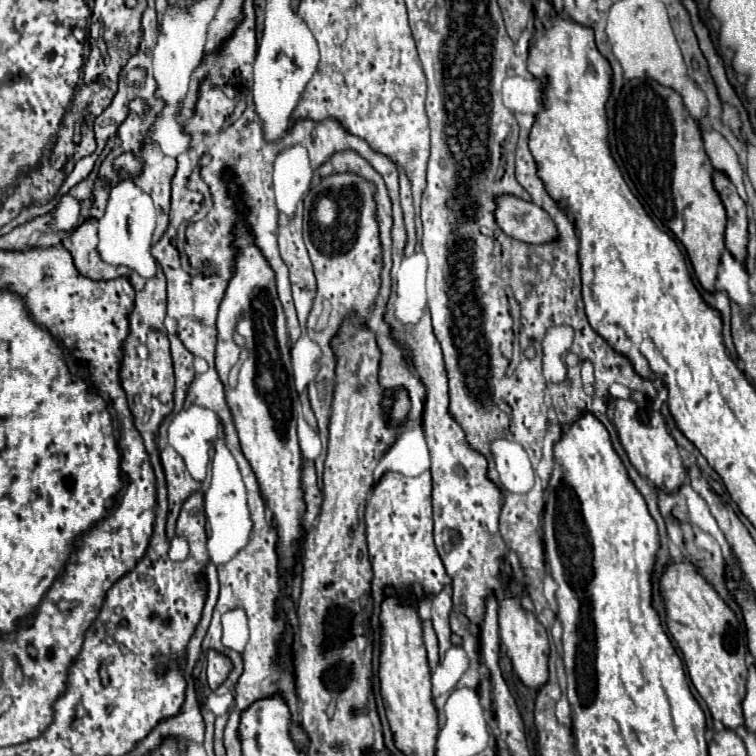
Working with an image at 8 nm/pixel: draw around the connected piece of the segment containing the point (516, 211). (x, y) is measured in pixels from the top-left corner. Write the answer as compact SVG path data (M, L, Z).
M512 195L496 197L496 203L498 203L496 221L506 235L534 245L558 239L554 221L538 205L522 201Z

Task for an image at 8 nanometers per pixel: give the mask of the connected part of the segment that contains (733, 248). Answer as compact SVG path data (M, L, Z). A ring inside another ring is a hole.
M714 173L714 187L722 197L722 203L728 213L726 225L726 249L734 255L734 259L746 263L746 243L748 243L748 213L746 203L736 193L736 187L722 173Z

